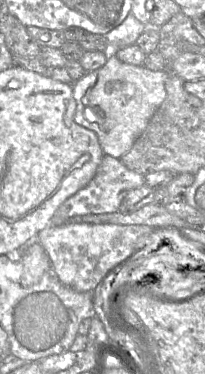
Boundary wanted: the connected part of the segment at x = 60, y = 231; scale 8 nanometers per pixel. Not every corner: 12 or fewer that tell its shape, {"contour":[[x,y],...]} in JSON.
{"contour":[[66,223],[37,235],[60,282],[92,293],[155,228]]}

